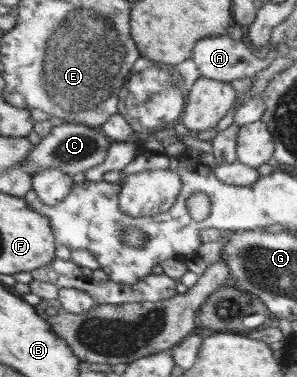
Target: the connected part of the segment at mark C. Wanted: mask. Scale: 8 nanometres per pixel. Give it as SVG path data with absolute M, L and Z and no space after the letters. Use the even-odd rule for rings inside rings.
M63 123L59 127L52 127L51 132L42 137L41 142L34 145L26 159L20 161L17 166L31 177L42 169L53 168L60 169L72 177L77 173L85 173L88 169L101 165L111 144L111 139L98 129L81 124Z

